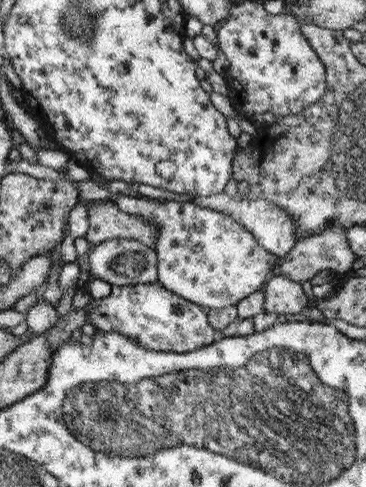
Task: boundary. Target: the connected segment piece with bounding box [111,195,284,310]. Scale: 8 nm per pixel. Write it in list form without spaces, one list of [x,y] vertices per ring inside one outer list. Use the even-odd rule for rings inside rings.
[[[116,195],[111,203],[122,212],[141,216],[159,228],[155,240],[157,282],[198,306],[218,310],[237,305],[258,291],[270,270],[283,262],[284,258],[262,248],[254,235],[231,214],[192,201],[153,202],[140,196]]]

